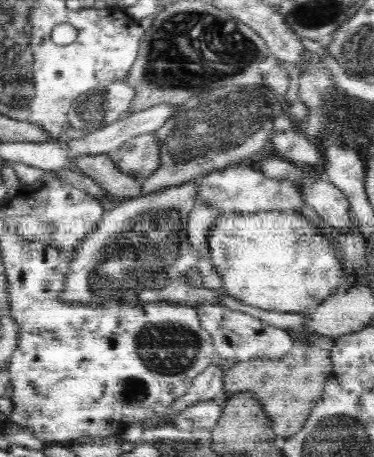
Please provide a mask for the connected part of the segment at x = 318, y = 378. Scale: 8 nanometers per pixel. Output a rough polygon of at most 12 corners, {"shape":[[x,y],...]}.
{"shape":[[297,340],[224,373],[219,401],[251,391],[275,436],[299,432],[332,372]]}

